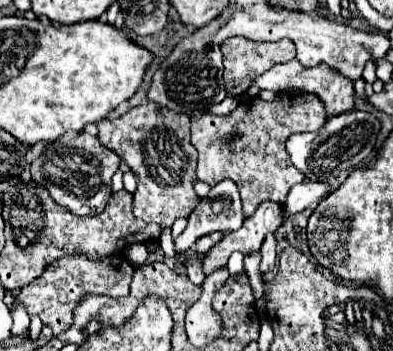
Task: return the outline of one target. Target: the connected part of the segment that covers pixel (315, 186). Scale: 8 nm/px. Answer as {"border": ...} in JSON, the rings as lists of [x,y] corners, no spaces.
{"border":[[[304,181],[300,185],[294,185],[284,203],[286,213],[298,213],[304,211],[306,207],[318,205],[330,191],[332,191],[330,185],[324,181]]]}

